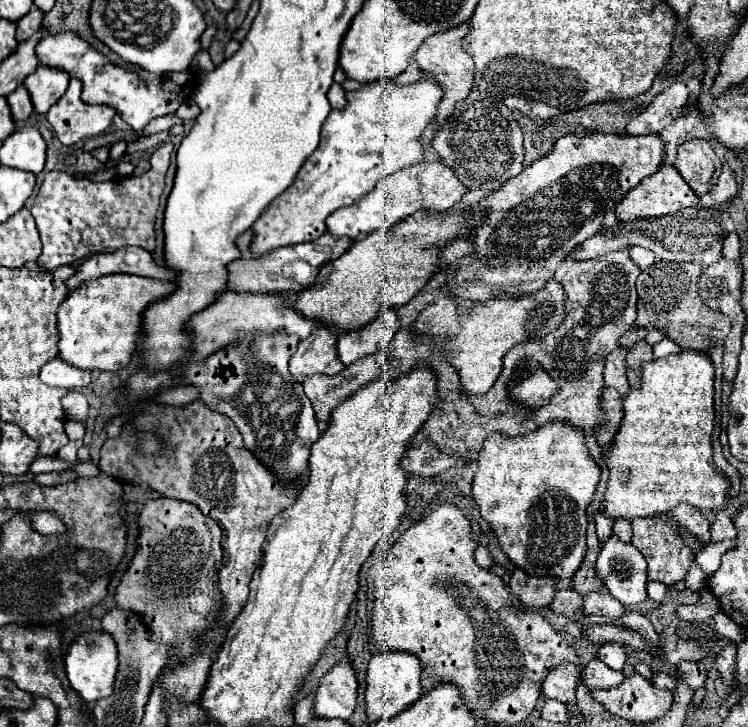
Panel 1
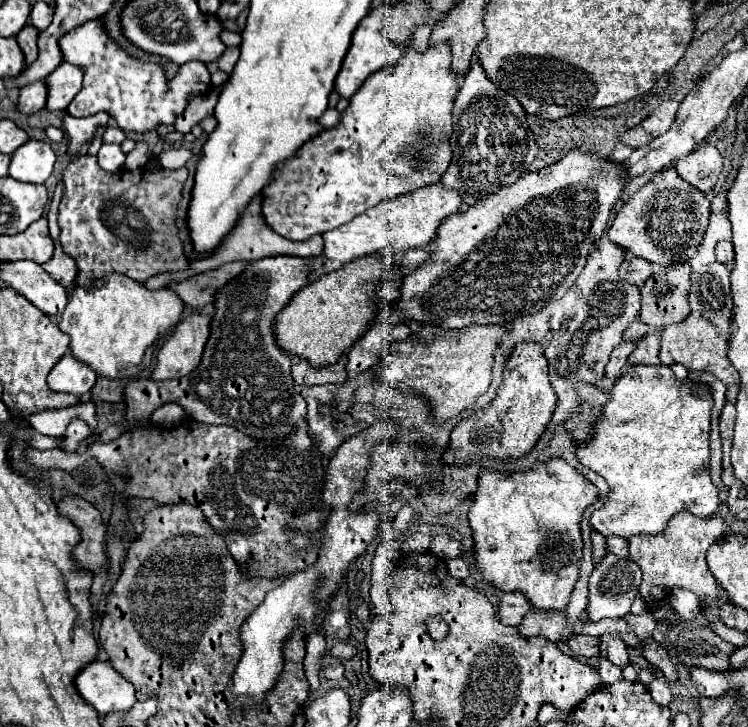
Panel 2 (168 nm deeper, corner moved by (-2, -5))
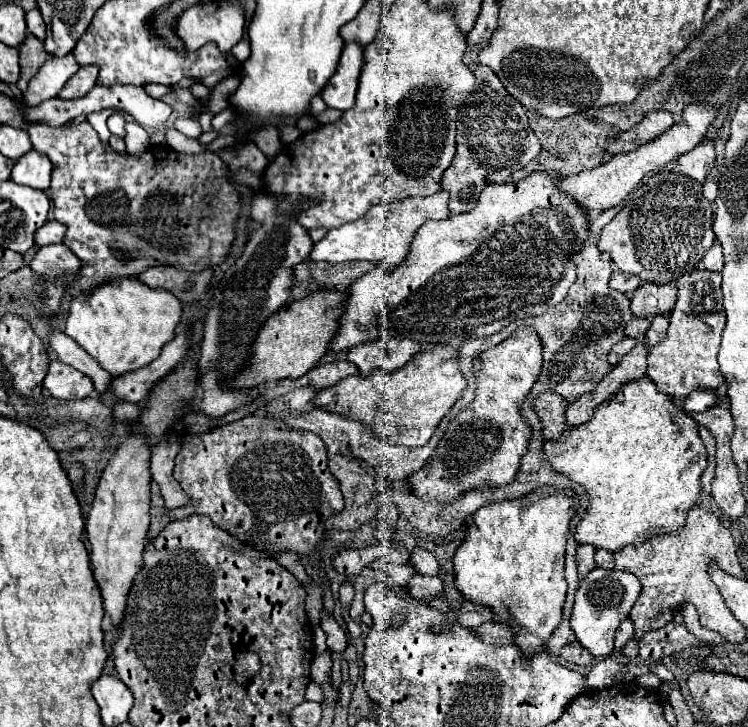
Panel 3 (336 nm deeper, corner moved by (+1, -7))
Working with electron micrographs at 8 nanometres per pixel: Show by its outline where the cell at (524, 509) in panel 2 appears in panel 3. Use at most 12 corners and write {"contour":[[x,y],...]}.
{"contour":[[535,490],[483,506],[453,556],[523,656],[565,602],[577,500]]}

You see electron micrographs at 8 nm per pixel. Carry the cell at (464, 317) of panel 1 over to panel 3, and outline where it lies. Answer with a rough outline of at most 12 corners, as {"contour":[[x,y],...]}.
{"contour":[[457,348],[319,390],[323,410],[419,448],[465,390]]}

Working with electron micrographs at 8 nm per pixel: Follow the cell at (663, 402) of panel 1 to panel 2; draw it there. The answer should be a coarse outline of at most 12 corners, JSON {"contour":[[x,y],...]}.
{"contour":[[630,366],[578,460],[602,536],[720,506],[712,388]]}

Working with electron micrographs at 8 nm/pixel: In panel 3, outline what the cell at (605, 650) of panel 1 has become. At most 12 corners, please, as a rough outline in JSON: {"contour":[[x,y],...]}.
{"contour":[[591,570],[575,592],[571,630],[595,658],[615,650],[641,584]]}

